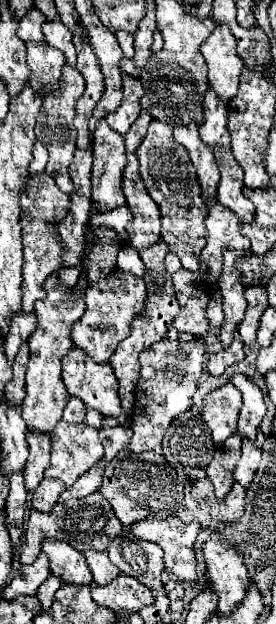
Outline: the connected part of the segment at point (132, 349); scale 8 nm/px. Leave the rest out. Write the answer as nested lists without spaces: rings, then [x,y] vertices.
[[[164,241],[154,243],[152,247],[146,247],[144,251],[140,251],[142,263],[144,263],[144,283],[146,283],[146,299],[144,299],[144,311],[140,315],[134,317],[132,325],[130,325],[130,335],[116,347],[110,365],[116,373],[116,377],[120,379],[120,393],[134,393],[136,391],[136,383],[140,377],[140,365],[138,365],[138,355],[150,347],[152,343],[160,341],[166,331],[168,331],[168,323],[172,323],[174,315],[179,313],[180,306],[176,295],[174,295],[174,285],[172,285],[172,275],[164,269],[164,257],[168,253],[168,247]]]

